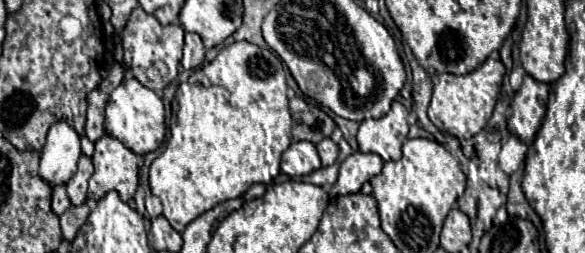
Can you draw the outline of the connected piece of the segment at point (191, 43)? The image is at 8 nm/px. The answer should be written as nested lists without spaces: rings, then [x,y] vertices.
[[[186,33],[186,43],[184,43],[184,55],[182,55],[182,67],[184,69],[196,69],[204,63],[204,43],[200,35],[196,33]]]

